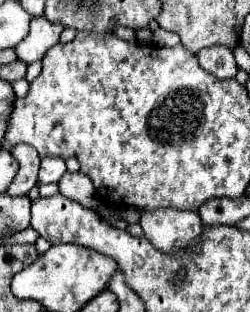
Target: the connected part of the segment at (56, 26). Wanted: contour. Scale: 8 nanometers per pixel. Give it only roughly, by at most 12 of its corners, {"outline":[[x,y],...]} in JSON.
{"outline":[[32,17],[30,33],[16,47],[34,63],[58,43],[62,23]]}

